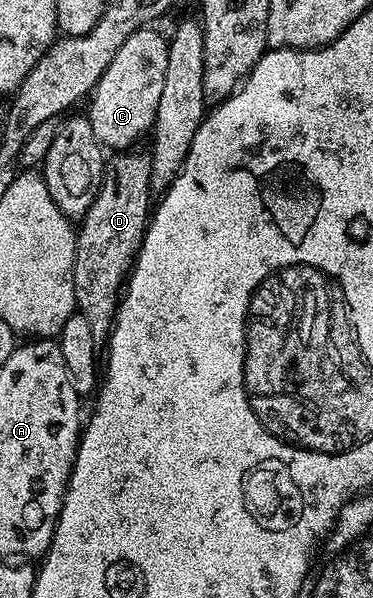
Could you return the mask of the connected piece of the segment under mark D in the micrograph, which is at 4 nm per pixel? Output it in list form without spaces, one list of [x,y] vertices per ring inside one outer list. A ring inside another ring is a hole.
[[[121,150],[106,159],[99,194],[95,194],[95,202],[91,202],[76,229],[73,281],[77,312],[87,318],[98,346],[104,345],[113,331],[121,293],[133,271],[133,261],[141,250],[141,240],[151,219],[150,153],[137,151]]]

